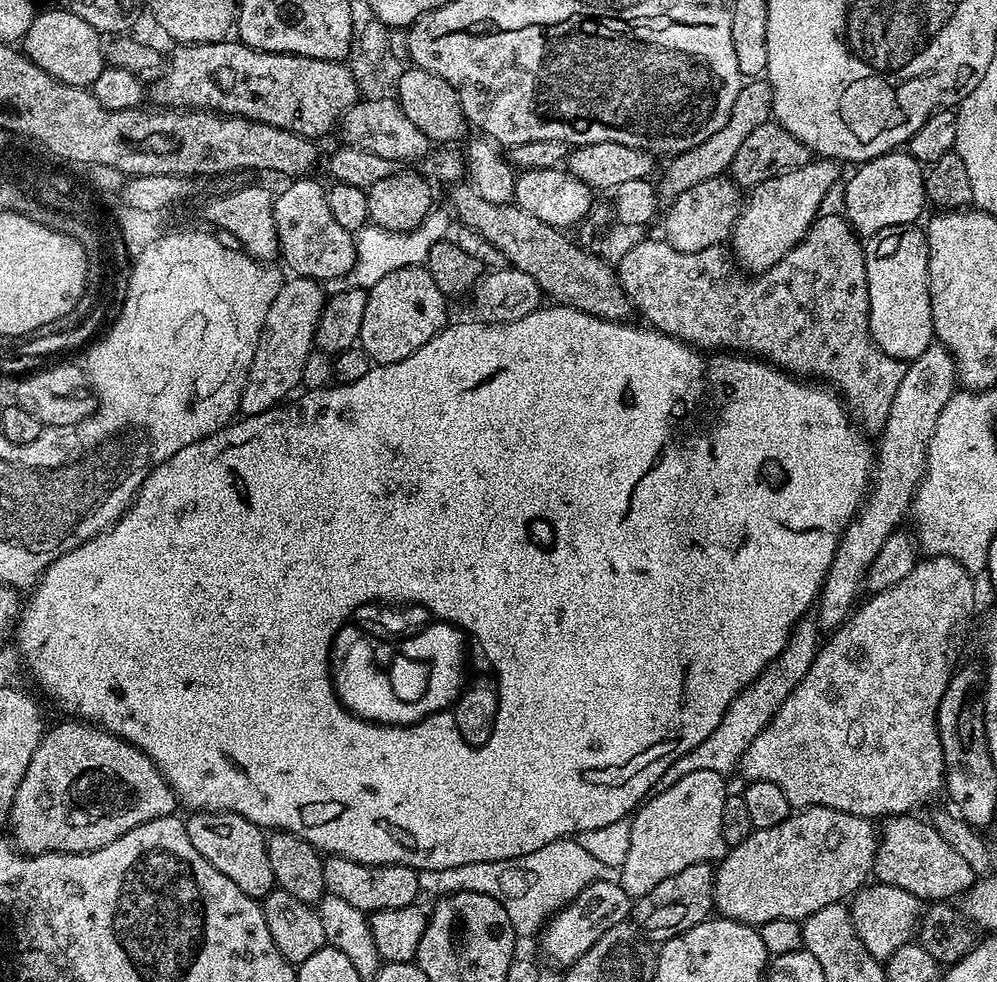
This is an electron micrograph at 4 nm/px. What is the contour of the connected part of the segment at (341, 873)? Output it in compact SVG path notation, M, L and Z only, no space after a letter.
M328 854L324 856L322 874L327 892L338 894L338 898L350 902L350 906L358 906L358 910L366 914L378 910L398 910L402 906L416 904L416 896L421 895L418 886L420 872L401 864L363 864L350 858Z

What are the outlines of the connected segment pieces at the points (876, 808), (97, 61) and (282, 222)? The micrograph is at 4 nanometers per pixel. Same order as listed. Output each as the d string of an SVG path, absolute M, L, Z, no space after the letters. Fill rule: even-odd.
M928 556L917 562L914 570L910 570L910 574L902 578L902 582L894 582L894 586L886 590L871 593L867 597L869 600L865 599L852 615L829 635L832 637L829 640L827 637L819 645L810 670L806 670L806 678L802 678L802 682L798 682L796 689L785 698L780 709L772 715L770 723L760 731L758 738L754 738L750 746L746 746L738 765L739 775L744 775L745 781L774 782L774 786L778 786L778 790L786 794L786 798L796 810L826 806L834 810L842 810L846 814L869 818L908 814L916 810L919 804L934 799L939 792L941 795L944 788L944 751L936 729L936 711L942 694L948 689L948 680L954 671L952 640L958 639L963 634L964 627L972 616L972 607L976 604L976 588L972 585L972 580L974 580L973 573L967 572L954 558Z
M53 6L49 12L41 11L33 18L30 30L26 30L24 35L22 51L58 82L75 88L88 88L106 67L105 45L100 40L101 33L90 26L90 22L78 18L78 14Z
M296 178L291 181L289 188L277 191L274 196L274 226L280 243L279 259L284 259L283 267L289 268L291 275L296 278L325 282L336 280L339 276L347 277L356 262L356 237L351 232L342 230L330 214L330 206L326 206L326 188L313 178Z

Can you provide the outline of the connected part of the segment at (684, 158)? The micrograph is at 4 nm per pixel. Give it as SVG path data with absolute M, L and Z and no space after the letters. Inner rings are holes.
M752 78L741 83L738 98L734 98L734 107L730 109L730 118L726 118L726 126L718 130L718 134L710 134L706 142L698 142L690 150L680 152L667 161L668 169L664 177L658 180L658 200L661 205L667 206L678 198L690 186L698 186L698 182L706 182L706 178L723 176L731 169L734 154L738 154L738 146L758 126L769 123L772 116L772 86L764 78Z

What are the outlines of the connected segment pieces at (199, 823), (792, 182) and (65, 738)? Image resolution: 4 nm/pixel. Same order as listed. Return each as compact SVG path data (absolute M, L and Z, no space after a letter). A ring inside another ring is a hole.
M201 812L191 813L192 817L184 820L184 829L194 845L194 850L218 870L218 874L226 874L242 894L251 896L253 900L263 901L265 896L272 893L276 887L274 869L270 867L270 854L266 854L265 829L258 827L254 822L242 818L233 812Z
M812 158L806 166L792 168L751 189L743 201L730 237L730 251L737 265L749 273L759 274L782 262L785 254L804 238L820 215L826 190L841 183L840 168L839 160Z
M64 718L61 724L56 724L45 731L44 737L38 742L38 750L34 750L34 758L30 758L30 766L26 766L26 774L22 777L22 786L18 786L18 794L14 794L12 812L8 816L8 824L14 841L21 853L37 856L47 852L93 852L102 846L110 846L110 842L118 842L122 834L134 830L134 826L142 826L154 818L173 815L177 811L178 801L172 793L171 786L166 782L163 774L156 769L154 762L142 750L135 748L122 737L107 732L105 728L97 728L95 724L87 723L79 718Z

